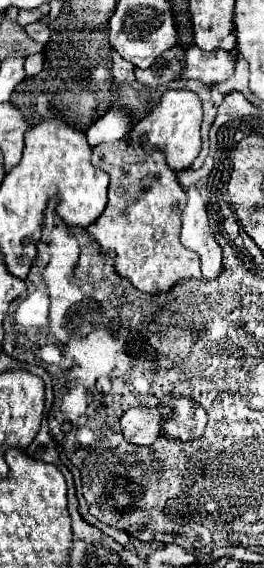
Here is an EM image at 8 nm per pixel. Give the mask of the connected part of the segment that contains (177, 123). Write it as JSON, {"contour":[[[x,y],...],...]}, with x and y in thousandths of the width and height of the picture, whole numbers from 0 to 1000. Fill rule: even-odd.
{"contour":[[[629,158],[606,180],[576,190],[576,197],[500,225],[485,243],[553,261],[591,257],[614,268],[629,268],[629,285],[652,299],[705,299],[765,264],[758,218],[765,218],[765,180],[750,165],[720,158]]]}

